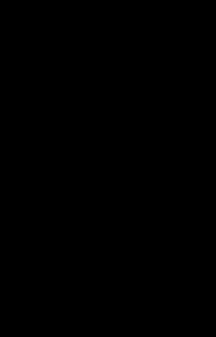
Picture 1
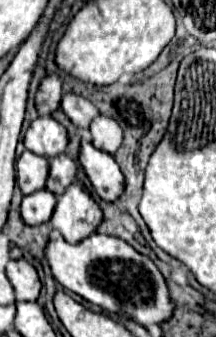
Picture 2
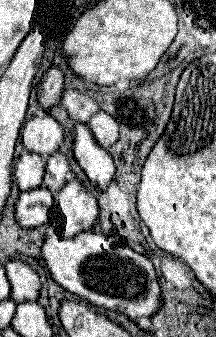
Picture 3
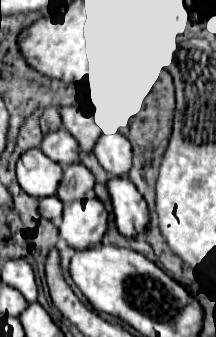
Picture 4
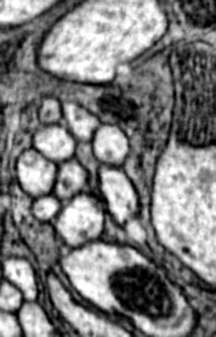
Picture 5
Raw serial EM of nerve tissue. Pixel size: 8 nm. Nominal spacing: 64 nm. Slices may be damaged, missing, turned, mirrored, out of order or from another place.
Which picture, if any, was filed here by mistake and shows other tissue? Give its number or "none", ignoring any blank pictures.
none

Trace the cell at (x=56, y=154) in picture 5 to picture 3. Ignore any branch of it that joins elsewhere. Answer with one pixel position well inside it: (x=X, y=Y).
(x=43, y=134)

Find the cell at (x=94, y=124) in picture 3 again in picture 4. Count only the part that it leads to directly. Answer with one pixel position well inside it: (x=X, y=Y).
(x=113, y=151)

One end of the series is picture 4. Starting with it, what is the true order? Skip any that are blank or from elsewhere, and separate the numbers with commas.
4, 5, 2, 3

